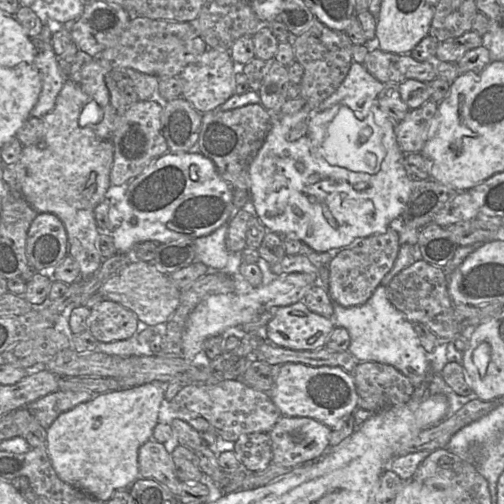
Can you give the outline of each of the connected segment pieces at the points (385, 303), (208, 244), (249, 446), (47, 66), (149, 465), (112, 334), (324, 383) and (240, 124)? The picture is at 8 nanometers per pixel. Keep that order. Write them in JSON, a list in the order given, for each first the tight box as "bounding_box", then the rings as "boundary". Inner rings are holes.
[{"bounding_box":[333,245,430,387],"boundary":[[[400,245],[393,268],[382,279],[371,298],[361,306],[343,307],[333,303],[335,326],[345,328],[350,335],[349,352],[358,362],[374,361],[388,364],[403,373],[418,387],[430,375],[428,353],[422,348],[413,323],[400,313],[390,302],[387,285],[404,268],[421,259],[417,245]]]},{"bounding_box":[195,223,241,274],"boundary":[[[225,223],[208,235],[195,238],[195,261],[204,263],[212,271],[222,271],[229,263],[236,274],[241,264],[241,252],[229,252],[226,247],[228,224]]]},{"bounding_box":[233,433,272,473],"boundary":[[[269,433],[243,434],[233,444],[233,451],[245,468],[253,473],[265,470],[272,463]]]},{"bounding_box":[30,23,68,118],"boundary":[[[42,23],[40,36],[44,47],[35,59],[35,64],[41,77],[42,88],[38,100],[31,110],[30,117],[42,118],[55,106],[56,99],[68,80],[57,64],[57,57],[51,44],[52,33],[48,24]]]},{"bounding_box":[139,440,181,498],"boundary":[[[149,440],[139,450],[139,477],[153,479],[168,487],[178,498],[181,482],[174,471],[172,455],[164,444]]]},{"bounding_box":[87,300,142,342],"boundary":[[[103,300],[88,308],[87,330],[99,342],[130,339],[142,326],[134,312],[117,302]]]},{"bounding_box":[270,363,358,429],"boundary":[[[286,363],[273,366],[273,377],[270,396],[282,416],[312,418],[333,429],[344,416],[358,408],[353,376],[340,367]]]},{"bounding_box":[198,103,270,191],"boundary":[[[261,103],[205,112],[198,132],[199,152],[213,161],[233,190],[248,191],[248,166],[262,147],[270,127],[270,114]]]}]

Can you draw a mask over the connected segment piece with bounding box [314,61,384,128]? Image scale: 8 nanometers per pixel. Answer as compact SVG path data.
M353 61L352 64L350 65L349 71L347 75L345 76L344 80L341 82L341 84L338 86L338 88L329 96L327 97L324 101L322 101L317 107L314 109L316 111L323 111L328 108L331 108L332 106L339 104L341 105L346 105L348 106L355 114L355 116L359 119L363 119L367 117L369 114L373 115L373 120L378 128L380 128L376 121L373 112L371 111L371 107L373 104L376 105L376 97L378 93L381 91L383 88L384 83L381 83L379 80L377 80L375 77L373 77L364 67L362 63L358 63Z

